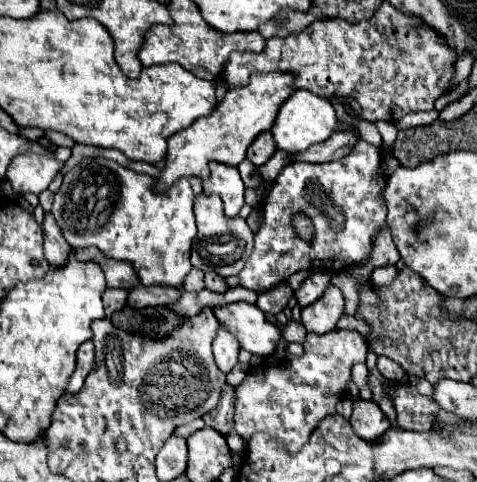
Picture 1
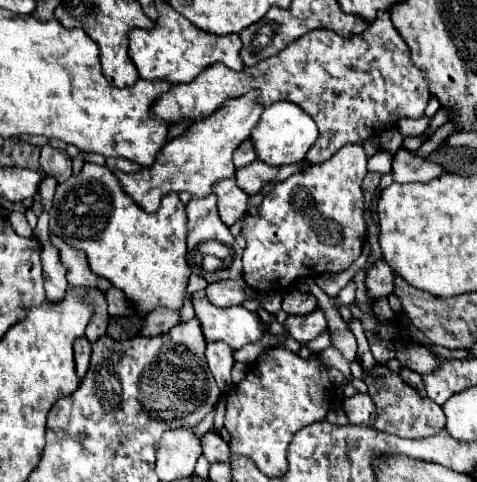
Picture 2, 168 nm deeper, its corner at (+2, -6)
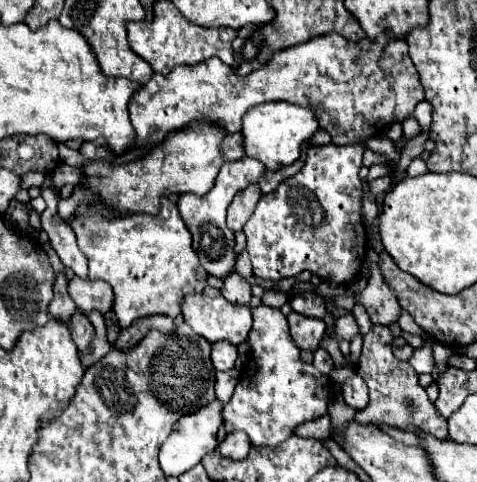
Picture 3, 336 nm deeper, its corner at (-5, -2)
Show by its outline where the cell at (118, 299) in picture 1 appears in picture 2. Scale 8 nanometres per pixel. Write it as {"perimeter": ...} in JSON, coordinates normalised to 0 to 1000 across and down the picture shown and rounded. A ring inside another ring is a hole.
{"perimeter":[[[191,598],[191,606],[195,606],[195,622],[199,622],[199,627],[191,627],[191,631],[195,631],[195,656],[191,656],[187,672],[182,672],[178,697],[182,697],[187,710],[195,714],[195,710],[203,710],[208,697],[220,693],[229,651],[224,651],[224,631],[220,631],[216,606],[212,606],[212,602],[199,602],[199,598]]]}

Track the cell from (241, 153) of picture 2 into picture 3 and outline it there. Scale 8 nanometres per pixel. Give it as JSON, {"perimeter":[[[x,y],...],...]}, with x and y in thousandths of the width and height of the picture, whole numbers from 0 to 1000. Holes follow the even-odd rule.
{"perimeter":[[[503,274],[474,282],[470,295],[465,295],[465,315],[470,315],[474,332],[507,332],[507,328],[516,328],[516,320],[512,320],[512,282]]]}

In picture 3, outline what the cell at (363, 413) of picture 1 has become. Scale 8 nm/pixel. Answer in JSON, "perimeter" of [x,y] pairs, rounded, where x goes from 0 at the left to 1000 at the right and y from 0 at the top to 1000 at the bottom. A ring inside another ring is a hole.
{"perimeter":[[[742,780],[721,793],[721,830],[742,851],[763,851],[771,842],[771,801],[755,780]]]}

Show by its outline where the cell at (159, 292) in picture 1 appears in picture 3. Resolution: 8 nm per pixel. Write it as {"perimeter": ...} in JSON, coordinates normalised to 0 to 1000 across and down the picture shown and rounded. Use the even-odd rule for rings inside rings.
{"perimeter":[[[151,577],[143,589],[143,606],[164,639],[172,643],[210,643],[214,651],[235,643],[239,631],[239,606],[226,585],[193,585],[172,577]]]}

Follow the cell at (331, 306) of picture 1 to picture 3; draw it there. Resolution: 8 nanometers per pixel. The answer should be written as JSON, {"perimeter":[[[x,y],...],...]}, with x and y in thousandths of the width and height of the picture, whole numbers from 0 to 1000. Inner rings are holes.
{"perimeter":[[[621,647],[604,651],[604,672],[608,672],[612,705],[621,710],[621,718],[629,726],[662,726],[667,710],[675,705],[675,697],[683,689],[679,664],[646,660],[646,656],[633,656]]]}

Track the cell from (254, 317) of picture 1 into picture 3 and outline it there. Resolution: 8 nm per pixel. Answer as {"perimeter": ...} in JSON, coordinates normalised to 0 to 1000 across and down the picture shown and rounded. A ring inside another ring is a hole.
{"perimeter":[[[407,610],[386,618],[386,664],[411,685],[411,693],[436,701],[436,710],[482,705],[491,718],[520,701],[528,680],[528,647],[520,635],[482,631],[474,618],[440,618],[432,610]]]}

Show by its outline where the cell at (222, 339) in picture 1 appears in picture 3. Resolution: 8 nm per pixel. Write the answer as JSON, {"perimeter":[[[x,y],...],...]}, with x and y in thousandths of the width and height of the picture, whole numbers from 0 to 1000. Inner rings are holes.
{"perimeter":[[[461,705],[444,714],[444,755],[453,768],[486,768],[491,751],[499,743],[495,718],[478,705]]]}

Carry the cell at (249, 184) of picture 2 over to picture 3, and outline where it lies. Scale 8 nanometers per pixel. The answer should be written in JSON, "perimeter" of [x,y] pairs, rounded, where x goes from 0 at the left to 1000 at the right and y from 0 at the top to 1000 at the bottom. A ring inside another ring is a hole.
{"perimeter":[[[512,328],[512,332],[495,332],[495,336],[474,336],[461,349],[461,361],[449,378],[449,390],[432,402],[432,407],[411,407],[411,402],[382,402],[373,415],[373,436],[377,448],[390,465],[390,473],[403,481],[407,494],[407,519],[419,535],[423,556],[453,577],[470,577],[491,560],[495,548],[495,498],[491,498],[491,481],[482,473],[474,473],[476,432],[491,411],[491,402],[524,382],[541,382],[545,369],[558,361],[558,349],[545,332],[537,328]]]}

